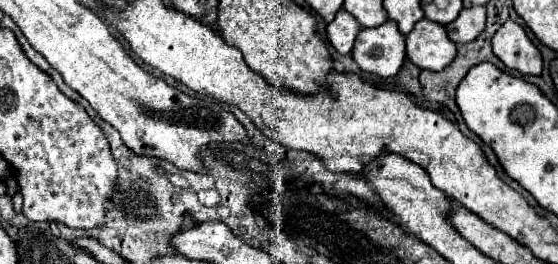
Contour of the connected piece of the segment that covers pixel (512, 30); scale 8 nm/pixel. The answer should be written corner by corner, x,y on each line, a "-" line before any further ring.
506,21
492,39
496,57
508,67
522,75
540,75
542,57
536,45
528,39
526,31
514,21

